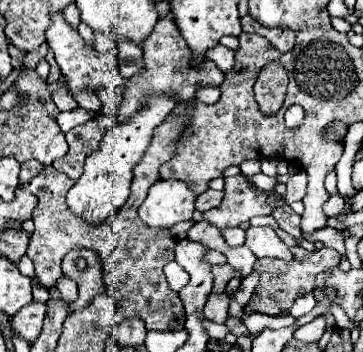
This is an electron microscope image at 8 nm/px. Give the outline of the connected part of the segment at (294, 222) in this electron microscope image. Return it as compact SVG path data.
M290 206L275 209L272 214L279 227L293 237L299 246L308 251L315 251L315 245L303 238L301 235L301 216L294 213Z

